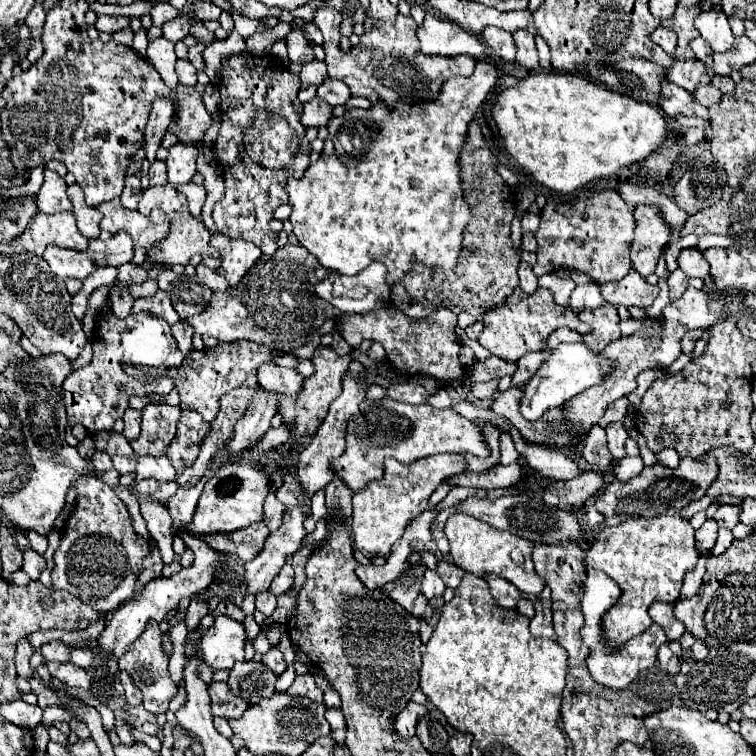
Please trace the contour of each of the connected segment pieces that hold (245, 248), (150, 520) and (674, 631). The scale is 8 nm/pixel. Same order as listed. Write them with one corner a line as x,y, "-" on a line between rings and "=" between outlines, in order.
226,240
220,248
220,268
218,272
228,280
232,288
244,278
248,268
260,258
260,248
246,240
=
146,498
144,502
140,502
140,512
144,516
150,536
156,540
156,546
162,554
162,562
166,566
172,564
172,560
174,560
174,550
172,550
174,528
172,528
172,518
170,518
168,510
162,504
150,502
=
654,602
648,610
648,614
652,616
652,620
656,624
660,624
666,630
668,640
680,640
680,636
684,634
684,624
680,624
680,620
672,614
674,606
666,604
666,602

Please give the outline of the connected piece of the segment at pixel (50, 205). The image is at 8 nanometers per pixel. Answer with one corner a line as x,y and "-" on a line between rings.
44,170
44,184
38,192
38,206
44,214
56,214
72,210
72,202
66,196
66,182
52,170

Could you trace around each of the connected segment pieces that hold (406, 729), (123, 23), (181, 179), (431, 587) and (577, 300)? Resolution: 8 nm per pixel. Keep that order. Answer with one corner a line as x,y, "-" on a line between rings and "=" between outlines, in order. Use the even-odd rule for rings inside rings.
408,702
406,708
396,716
394,728
400,736
412,736
416,732
416,722
420,718
426,716
426,706
424,704
416,704
416,702
=
98,14
98,20
96,20
96,30
98,32
116,32
116,30
122,30
126,28
130,22
128,18
122,18
122,16
108,16
108,14
=
174,144
168,148
168,182
172,186
186,184
196,174
196,158
200,152
198,144
=
428,570
424,574
424,580
422,580
422,594
430,600
430,598
440,598
446,590
446,584
442,582
442,578
434,572
434,570
=
584,284
584,286
576,286
572,296
570,296
570,308
572,310
584,310
584,308
598,308
606,304
606,300
600,294
600,286
598,284

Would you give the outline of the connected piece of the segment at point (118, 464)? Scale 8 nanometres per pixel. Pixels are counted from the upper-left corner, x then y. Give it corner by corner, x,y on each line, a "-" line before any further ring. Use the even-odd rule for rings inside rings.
112,456
112,462
114,462
114,468
116,468
120,474
128,474
128,472
134,472
134,470
136,470
136,460
134,460
134,458

